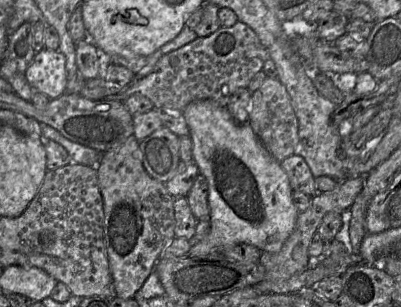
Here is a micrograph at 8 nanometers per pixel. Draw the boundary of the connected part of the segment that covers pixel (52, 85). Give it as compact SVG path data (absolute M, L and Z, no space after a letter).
M43 49L36 53L25 77L34 91L46 95L50 100L66 93L68 75L66 58L59 50Z

